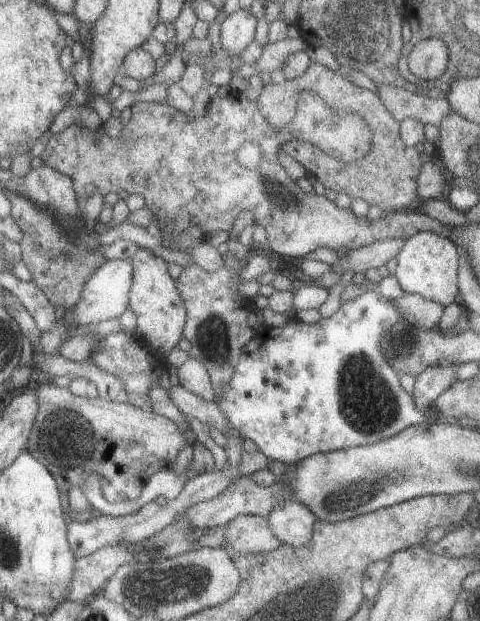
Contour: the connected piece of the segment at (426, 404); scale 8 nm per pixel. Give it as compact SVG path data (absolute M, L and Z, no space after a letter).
M459 364L431 366L414 376L415 382L411 391L412 401L421 412L432 409L433 400L456 380Z

